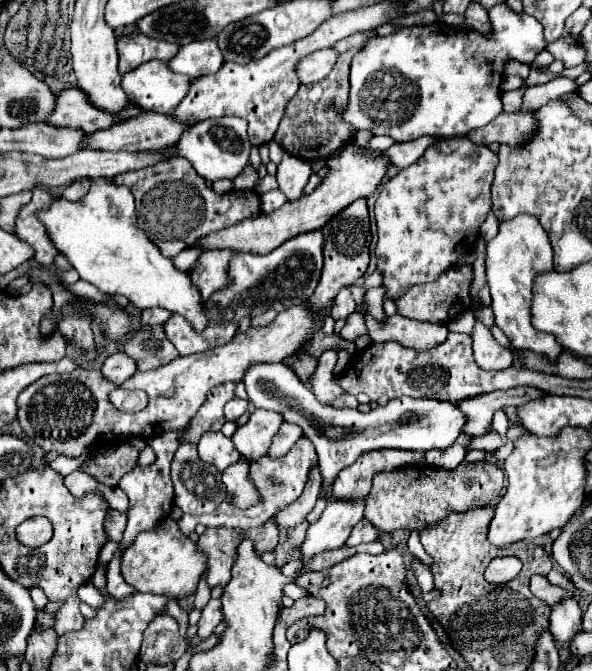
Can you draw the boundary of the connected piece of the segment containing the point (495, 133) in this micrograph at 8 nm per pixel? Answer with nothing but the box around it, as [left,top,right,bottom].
[469,112,533,146]

